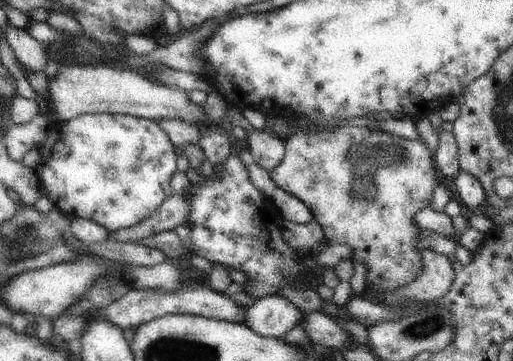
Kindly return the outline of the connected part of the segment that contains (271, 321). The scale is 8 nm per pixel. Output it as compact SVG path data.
M278 294L257 299L246 311L246 326L258 335L276 338L284 338L298 325L303 313L292 301Z

